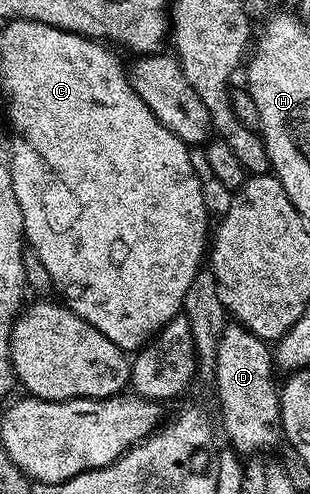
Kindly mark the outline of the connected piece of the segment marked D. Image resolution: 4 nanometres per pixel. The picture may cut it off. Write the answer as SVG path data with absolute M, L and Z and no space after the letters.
M235 323L225 324L224 334L218 343L218 351L216 352L214 378L216 377L216 393L220 396L220 417L224 420L224 433L228 436L227 444L241 455L256 455L261 451L268 451L264 449L268 449L271 445L276 445L279 441L282 441L282 426L280 424L280 389L278 388L278 381L276 385L276 377L272 374L272 369L274 370L274 349L269 342L258 339L258 335L254 335L250 330L241 325Z

